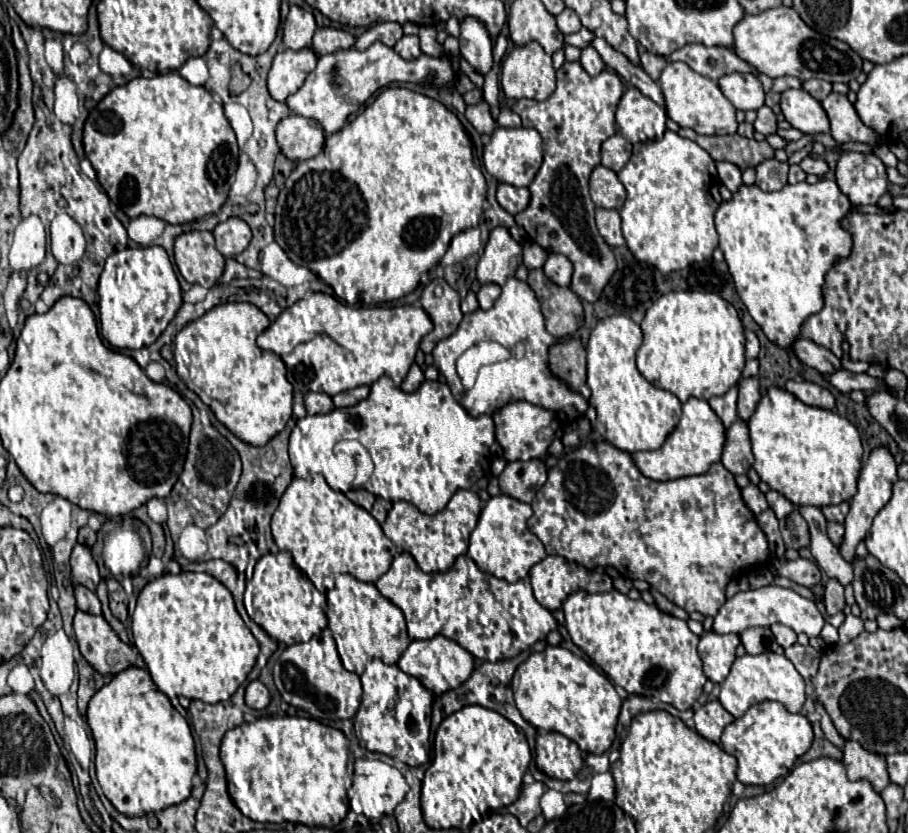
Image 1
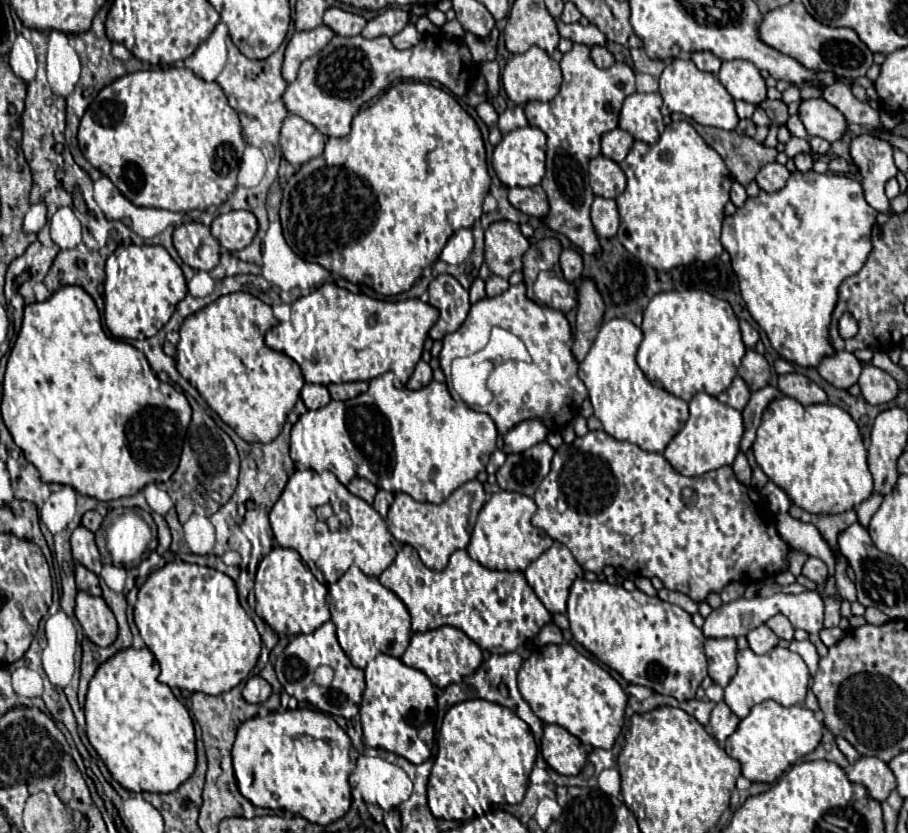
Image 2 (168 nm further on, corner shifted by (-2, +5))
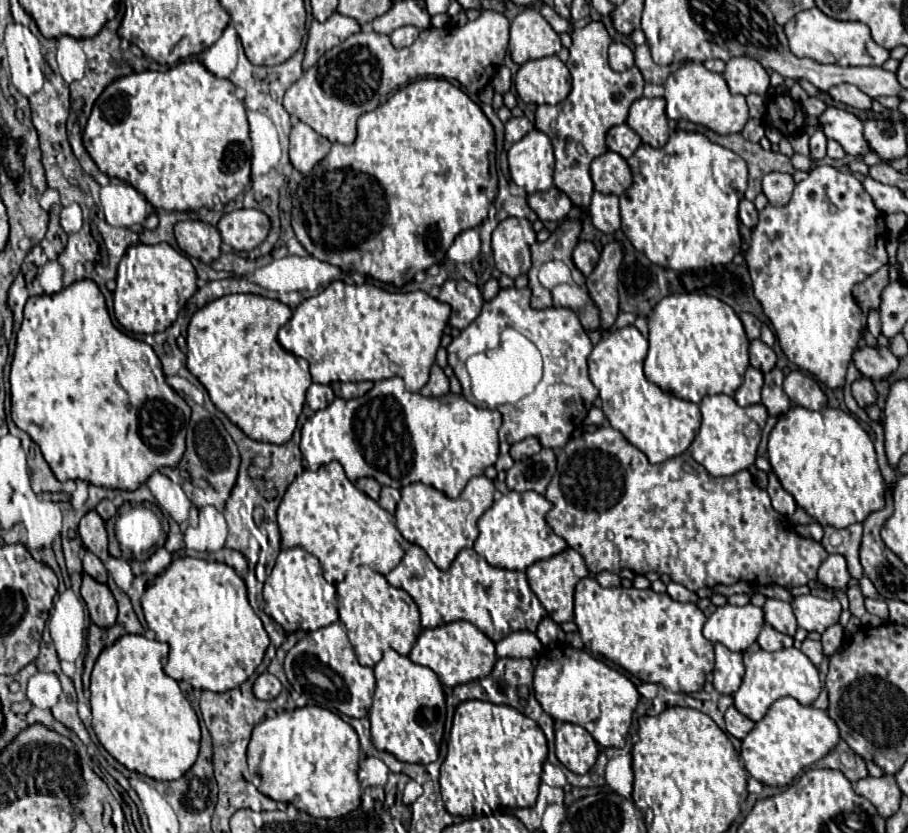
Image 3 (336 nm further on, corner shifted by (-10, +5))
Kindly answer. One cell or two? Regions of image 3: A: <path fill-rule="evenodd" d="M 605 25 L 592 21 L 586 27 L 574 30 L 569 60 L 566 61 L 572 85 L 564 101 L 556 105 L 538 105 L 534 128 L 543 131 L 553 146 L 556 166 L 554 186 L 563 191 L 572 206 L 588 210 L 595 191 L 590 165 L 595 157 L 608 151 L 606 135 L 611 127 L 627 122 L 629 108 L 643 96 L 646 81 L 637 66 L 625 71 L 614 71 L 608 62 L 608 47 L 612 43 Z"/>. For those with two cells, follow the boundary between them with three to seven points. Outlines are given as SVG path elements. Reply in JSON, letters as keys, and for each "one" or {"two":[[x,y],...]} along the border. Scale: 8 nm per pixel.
{"A":"one"}

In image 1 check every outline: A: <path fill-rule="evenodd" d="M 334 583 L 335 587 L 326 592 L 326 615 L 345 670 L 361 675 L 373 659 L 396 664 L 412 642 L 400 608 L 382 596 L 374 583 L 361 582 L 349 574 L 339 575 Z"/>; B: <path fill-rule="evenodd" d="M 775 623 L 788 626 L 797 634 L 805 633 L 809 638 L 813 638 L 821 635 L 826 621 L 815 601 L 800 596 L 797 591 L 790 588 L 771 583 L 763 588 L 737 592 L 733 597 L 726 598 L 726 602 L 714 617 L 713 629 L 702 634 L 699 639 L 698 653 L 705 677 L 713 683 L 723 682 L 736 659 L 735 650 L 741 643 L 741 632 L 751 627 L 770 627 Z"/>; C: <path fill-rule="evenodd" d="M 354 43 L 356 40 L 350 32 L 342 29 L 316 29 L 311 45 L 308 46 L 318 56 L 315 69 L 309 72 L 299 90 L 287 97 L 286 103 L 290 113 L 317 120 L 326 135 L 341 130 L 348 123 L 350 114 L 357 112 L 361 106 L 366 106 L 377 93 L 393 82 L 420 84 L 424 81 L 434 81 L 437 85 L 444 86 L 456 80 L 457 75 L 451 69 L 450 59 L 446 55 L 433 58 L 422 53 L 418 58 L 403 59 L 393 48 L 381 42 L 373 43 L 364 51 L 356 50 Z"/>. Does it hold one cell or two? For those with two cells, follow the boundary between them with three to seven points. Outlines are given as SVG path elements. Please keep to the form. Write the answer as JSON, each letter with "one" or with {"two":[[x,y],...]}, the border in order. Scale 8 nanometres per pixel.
{"A":"one","B":{"two":[[712,631],[718,633],[732,632],[739,635]]},"C":{"two":[[352,46],[344,50],[337,49],[318,56]]}}

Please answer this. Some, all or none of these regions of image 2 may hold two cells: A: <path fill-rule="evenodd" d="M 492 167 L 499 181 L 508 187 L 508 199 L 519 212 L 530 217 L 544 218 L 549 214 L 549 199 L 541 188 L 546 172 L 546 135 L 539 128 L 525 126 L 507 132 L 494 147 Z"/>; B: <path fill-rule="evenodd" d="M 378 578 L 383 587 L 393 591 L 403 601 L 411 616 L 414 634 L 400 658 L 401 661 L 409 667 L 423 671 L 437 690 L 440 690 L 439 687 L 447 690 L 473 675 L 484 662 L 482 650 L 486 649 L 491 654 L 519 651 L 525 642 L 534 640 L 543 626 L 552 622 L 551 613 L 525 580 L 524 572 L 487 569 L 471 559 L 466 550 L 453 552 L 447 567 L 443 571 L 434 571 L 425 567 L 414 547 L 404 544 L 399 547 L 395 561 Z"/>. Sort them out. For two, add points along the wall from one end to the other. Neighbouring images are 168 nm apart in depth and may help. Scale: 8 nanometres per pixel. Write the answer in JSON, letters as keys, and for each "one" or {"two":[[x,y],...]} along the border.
{"A":{"two":[[539,184],[523,186],[508,188]]},"B":{"two":[[414,632],[430,630],[449,624],[460,628],[482,649]]}}

